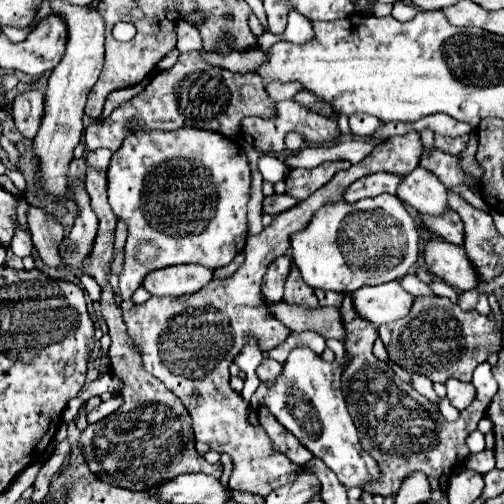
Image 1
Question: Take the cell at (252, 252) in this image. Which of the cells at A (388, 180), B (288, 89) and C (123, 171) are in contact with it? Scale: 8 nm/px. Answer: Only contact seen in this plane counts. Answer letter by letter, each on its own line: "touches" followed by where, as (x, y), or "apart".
A: touches (387, 171)
B: apart
C: touches (245, 242)

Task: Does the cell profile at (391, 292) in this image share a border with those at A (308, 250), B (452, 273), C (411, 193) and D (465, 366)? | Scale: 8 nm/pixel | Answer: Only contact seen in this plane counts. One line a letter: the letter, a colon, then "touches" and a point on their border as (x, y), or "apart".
A: touches (375, 285)
B: apart
C: apart
D: touches (401, 317)

